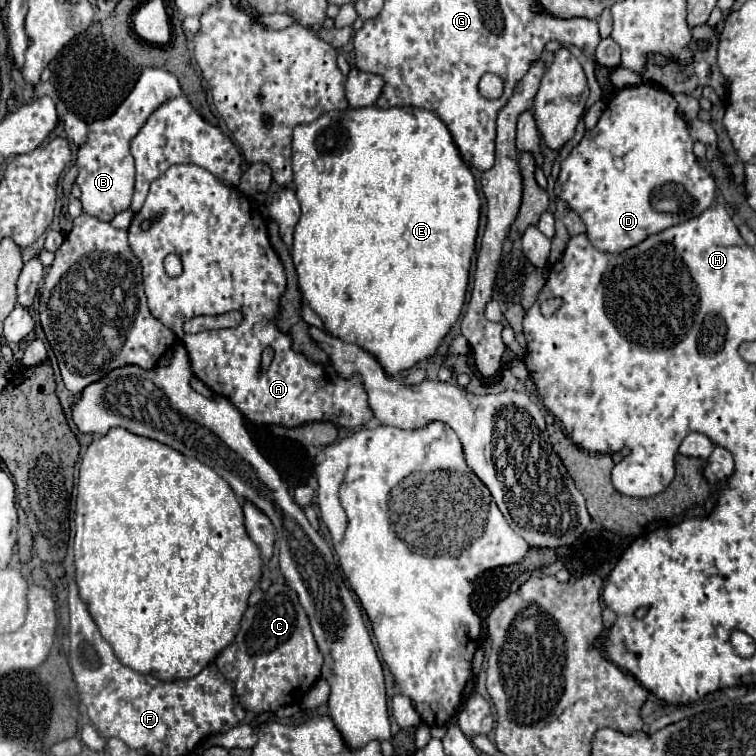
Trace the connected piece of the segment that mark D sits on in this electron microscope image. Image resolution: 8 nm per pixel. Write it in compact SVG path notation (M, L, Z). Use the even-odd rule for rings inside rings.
M651 85L625 87L609 101L599 123L591 131L585 131L579 145L561 163L555 193L579 213L587 227L589 241L599 251L621 253L653 233L701 215L713 205L715 179L709 175L707 167L699 163L693 153L693 143L671 93Z

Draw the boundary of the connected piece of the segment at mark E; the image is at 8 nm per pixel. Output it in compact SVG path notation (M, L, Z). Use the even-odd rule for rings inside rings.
M349 107L345 111L329 111L321 115L317 121L309 125L297 125L293 131L293 175L295 175L295 193L301 203L301 219L295 225L295 239L291 257L299 277L299 289L309 307L321 317L327 331L343 339L345 343L355 343L375 355L383 369L389 375L397 375L401 371L411 369L415 363L431 357L441 343L441 339L449 333L453 323L459 319L465 303L467 281L471 257L475 255L477 227L479 227L479 211L481 197L475 187L475 177L469 165L463 161L447 125L427 109L419 107Z

